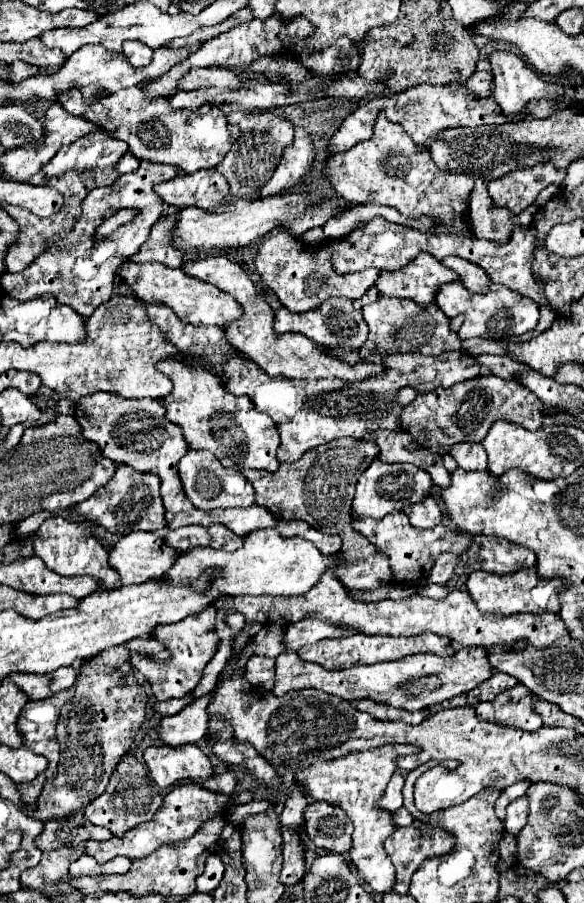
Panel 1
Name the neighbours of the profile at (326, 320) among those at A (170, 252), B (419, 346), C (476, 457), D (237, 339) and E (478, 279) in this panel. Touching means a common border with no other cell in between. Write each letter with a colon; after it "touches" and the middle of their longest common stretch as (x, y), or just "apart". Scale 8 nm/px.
A: apart
B: touches (365, 322)
C: apart
D: touches (292, 332)
E: apart

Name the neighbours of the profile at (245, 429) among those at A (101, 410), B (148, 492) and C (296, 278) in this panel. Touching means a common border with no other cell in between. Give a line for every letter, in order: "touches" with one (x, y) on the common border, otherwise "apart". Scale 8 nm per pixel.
A: touches (174, 424)
B: apart
C: apart

